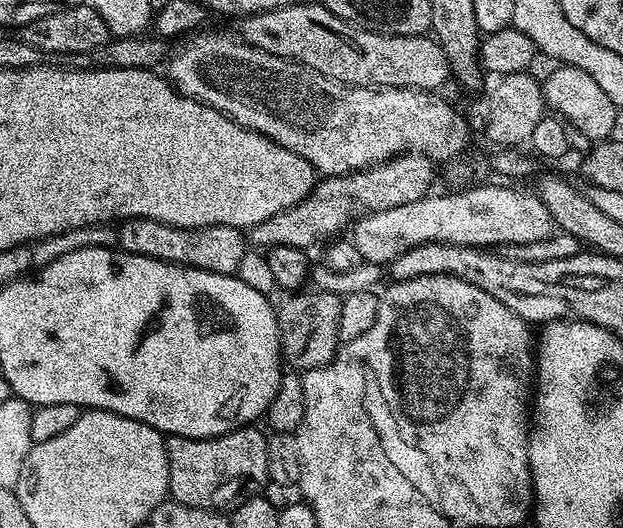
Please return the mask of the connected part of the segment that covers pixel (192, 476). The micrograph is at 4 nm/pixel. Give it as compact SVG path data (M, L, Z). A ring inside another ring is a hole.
M256 425L238 427L235 431L217 435L214 439L167 436L169 496L182 505L224 511L235 508L237 503L251 495L261 494L270 482L266 461L268 435L258 428Z

